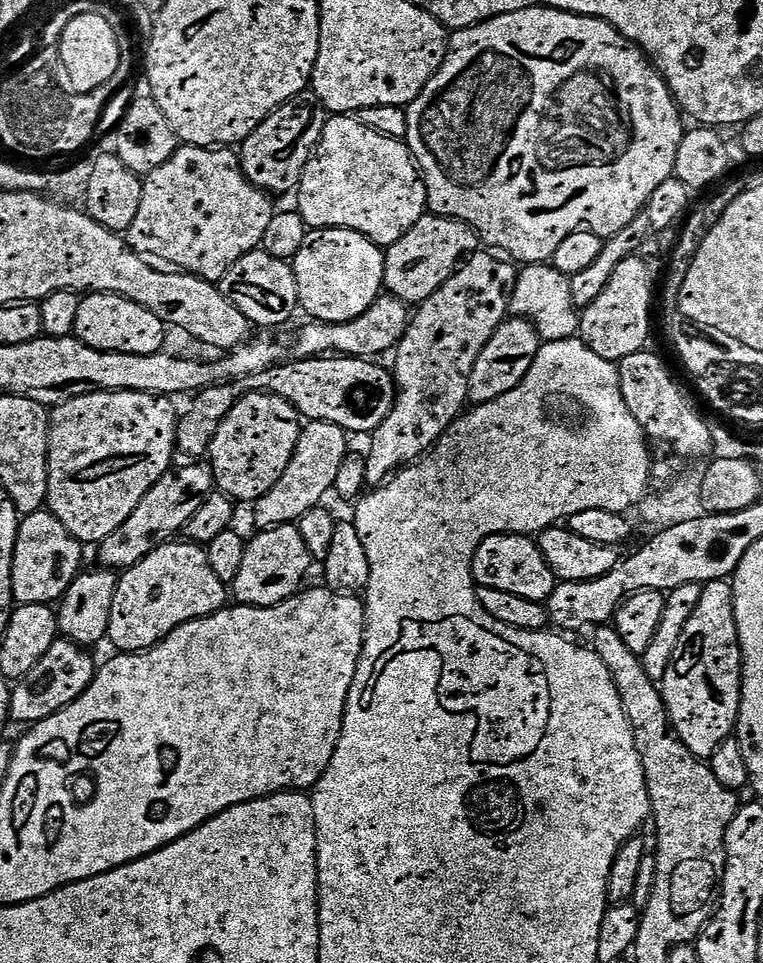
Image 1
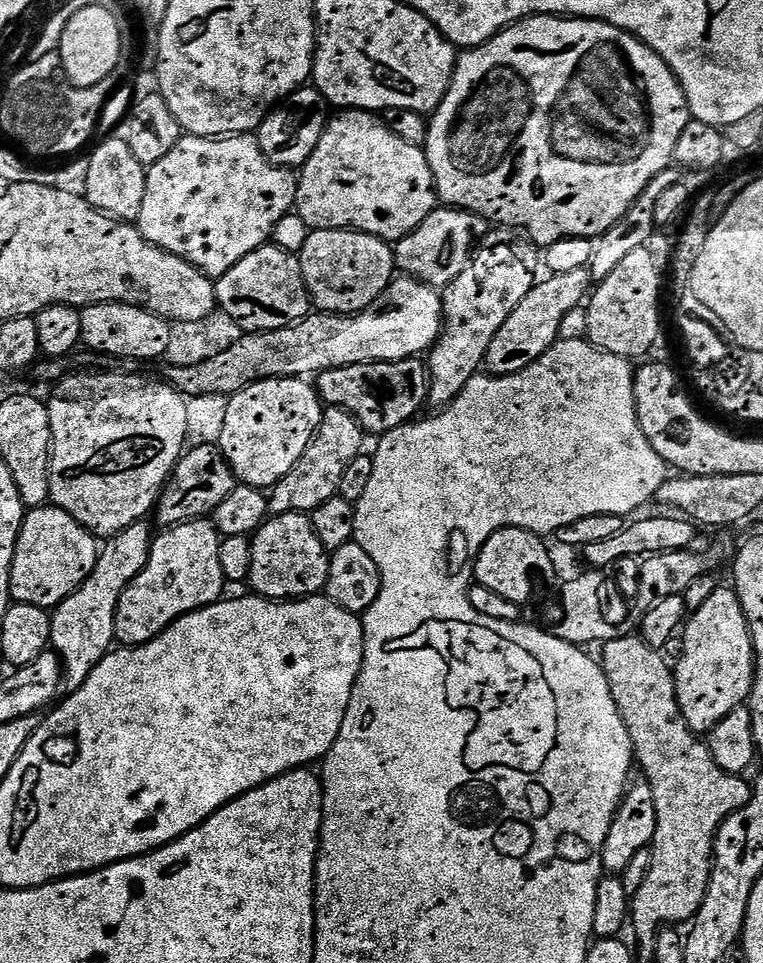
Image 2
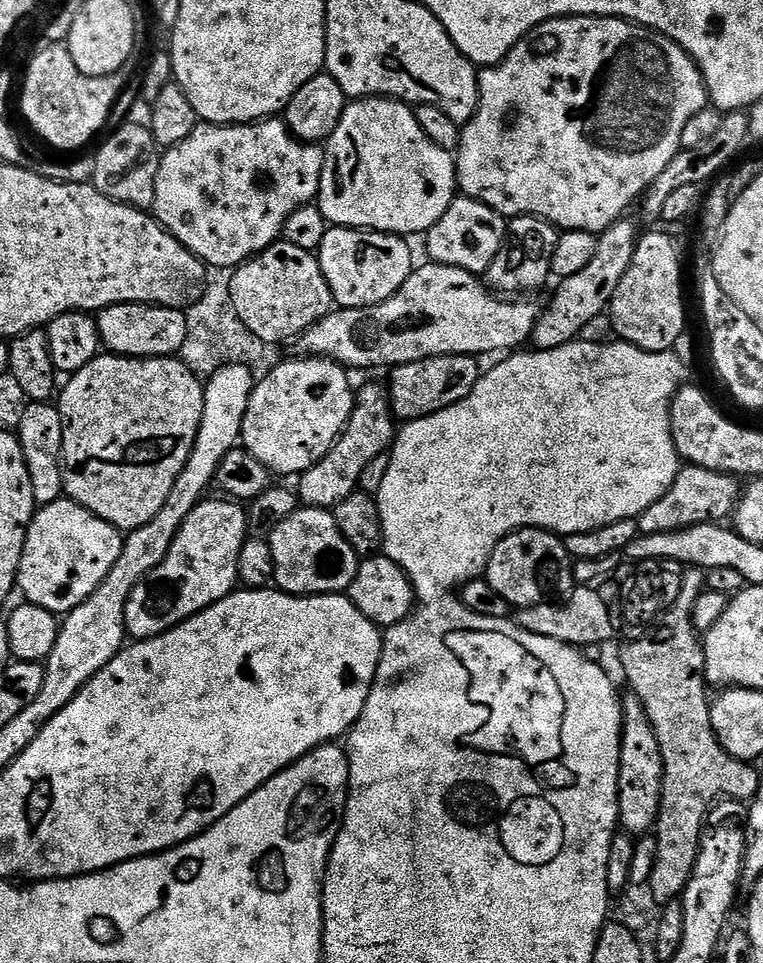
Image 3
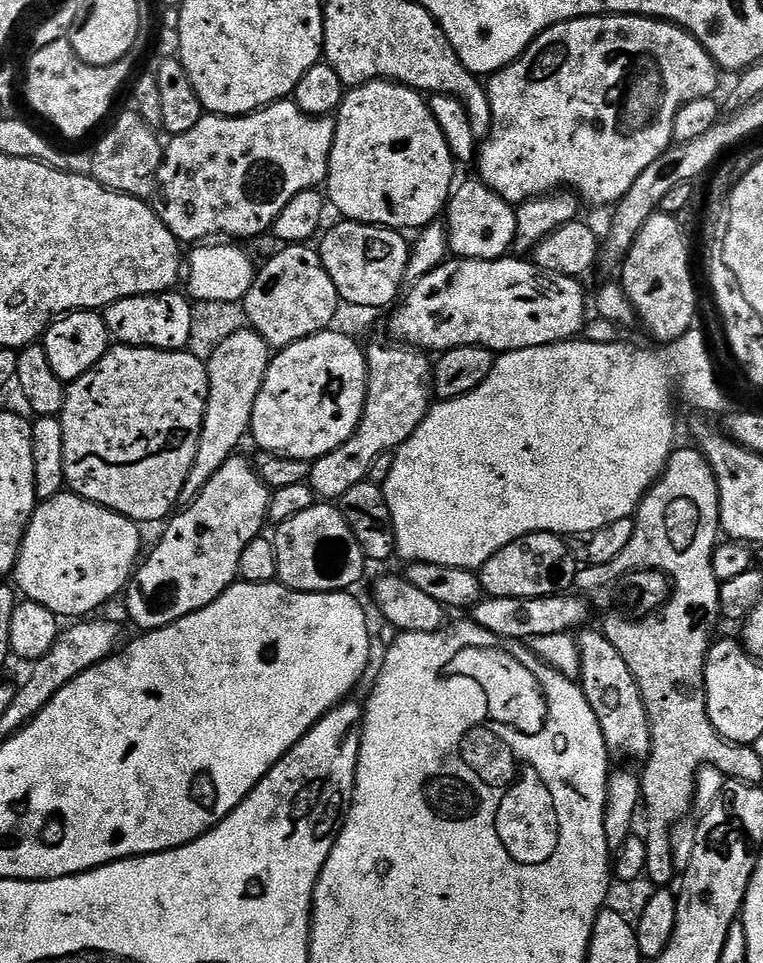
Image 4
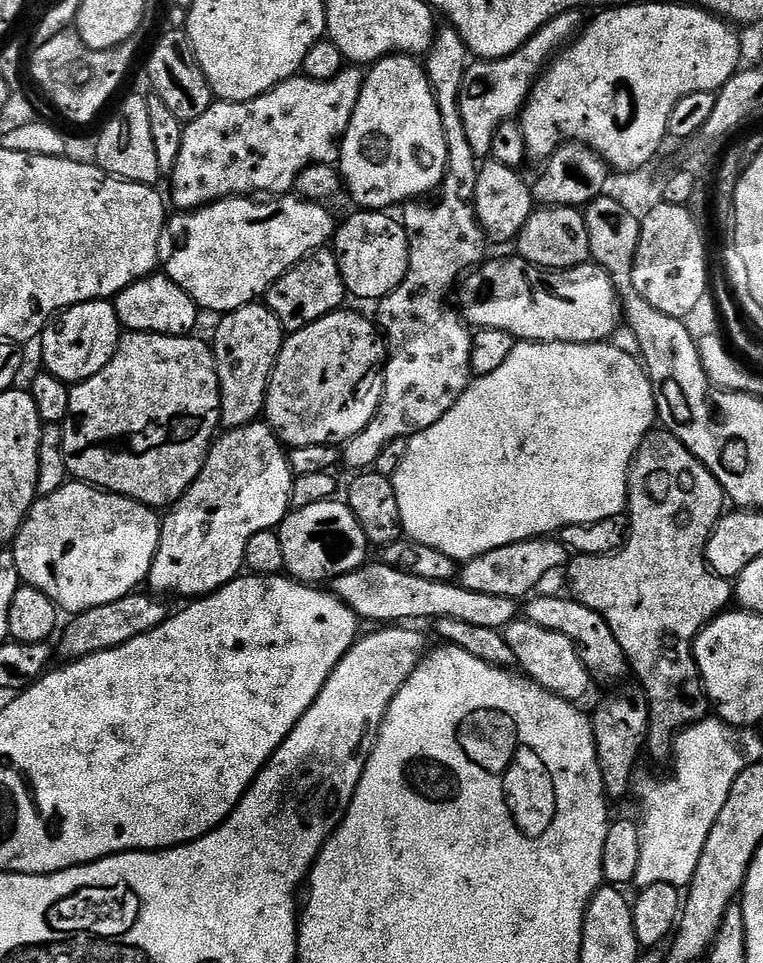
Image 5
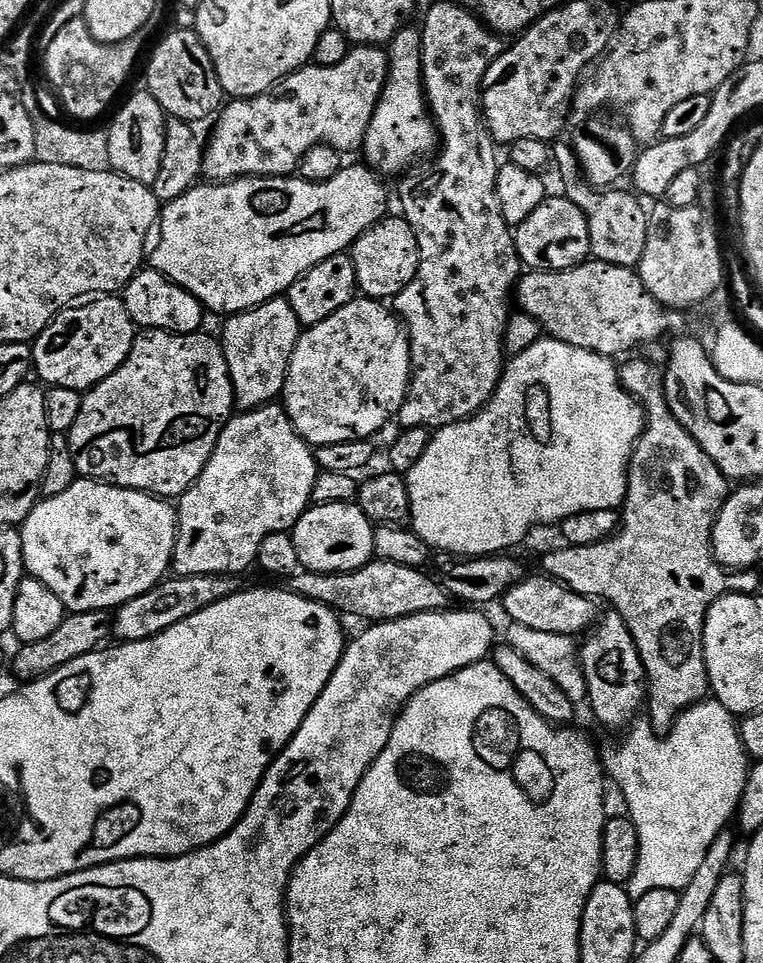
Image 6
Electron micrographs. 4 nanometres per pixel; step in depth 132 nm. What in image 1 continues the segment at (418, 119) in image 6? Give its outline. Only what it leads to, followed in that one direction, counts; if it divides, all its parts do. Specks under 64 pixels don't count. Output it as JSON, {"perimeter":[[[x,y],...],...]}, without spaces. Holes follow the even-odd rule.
{"perimeter":[[[352,114],[329,115],[320,144],[300,179],[298,211],[305,225],[314,228],[345,228],[354,230],[382,249],[398,242],[426,215],[428,191],[408,145],[364,125]]]}

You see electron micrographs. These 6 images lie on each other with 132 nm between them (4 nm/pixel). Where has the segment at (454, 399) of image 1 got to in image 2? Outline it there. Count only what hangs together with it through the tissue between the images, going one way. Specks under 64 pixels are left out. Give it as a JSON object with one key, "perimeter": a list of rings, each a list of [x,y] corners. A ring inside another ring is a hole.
{"perimeter":[[[524,240],[516,245],[477,247],[466,270],[462,270],[462,274],[458,274],[458,278],[443,289],[442,331],[426,356],[428,375],[432,377],[430,400],[433,405],[451,405],[485,367],[494,334],[502,330],[502,322],[514,314],[514,306],[518,306],[518,302],[522,302],[522,298],[526,298],[526,294],[530,294],[532,287],[538,283],[540,268],[542,272],[542,252],[537,245]]]}

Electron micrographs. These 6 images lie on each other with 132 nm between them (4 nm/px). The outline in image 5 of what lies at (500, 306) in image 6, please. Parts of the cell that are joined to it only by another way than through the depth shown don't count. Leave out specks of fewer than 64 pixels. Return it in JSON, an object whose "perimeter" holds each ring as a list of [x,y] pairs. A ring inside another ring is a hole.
{"perimeter":[[[444,26],[437,31],[430,51],[426,56],[426,71],[428,81],[434,86],[436,105],[440,108],[440,117],[444,120],[444,137],[448,140],[447,175],[452,176],[456,185],[443,189],[444,197],[437,204],[432,204],[421,216],[408,212],[402,216],[405,232],[408,234],[408,269],[404,281],[396,287],[389,296],[384,297],[375,305],[375,323],[386,341],[386,363],[382,368],[382,391],[380,405],[374,418],[354,438],[346,441],[342,448],[343,467],[368,470],[376,463],[384,448],[395,440],[405,440],[408,437],[434,426],[450,409],[456,405],[458,398],[468,389],[474,379],[472,371],[473,333],[469,325],[455,311],[444,305],[444,299],[452,287],[457,287],[458,281],[469,270],[485,263],[484,244],[486,237],[476,218],[474,207],[474,189],[478,171],[478,157],[472,151],[470,142],[464,133],[464,124],[460,121],[460,84],[464,81],[464,71],[468,69],[470,53],[464,44],[464,39],[451,26]]]}

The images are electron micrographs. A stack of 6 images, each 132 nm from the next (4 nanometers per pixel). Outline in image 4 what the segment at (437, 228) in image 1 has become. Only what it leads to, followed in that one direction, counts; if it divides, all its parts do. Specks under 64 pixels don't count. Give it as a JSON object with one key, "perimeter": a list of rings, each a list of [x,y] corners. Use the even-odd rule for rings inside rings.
{"perimeter":[[[479,178],[457,183],[446,205],[448,247],[461,260],[498,260],[513,251],[516,242],[516,208]]]}

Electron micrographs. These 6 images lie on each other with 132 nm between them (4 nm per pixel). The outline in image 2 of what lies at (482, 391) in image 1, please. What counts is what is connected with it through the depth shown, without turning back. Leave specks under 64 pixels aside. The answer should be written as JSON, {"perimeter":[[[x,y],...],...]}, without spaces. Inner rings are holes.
{"perimeter":[[[588,268],[570,270],[570,274],[552,274],[547,278],[549,280],[541,279],[532,287],[530,294],[526,294],[526,298],[522,298],[522,302],[514,306],[514,314],[510,314],[510,318],[502,322],[502,330],[494,334],[486,361],[487,371],[491,375],[518,374],[526,370],[526,366],[542,358],[542,354],[554,347],[561,337],[566,314],[581,307],[589,299],[590,289],[594,284]]]}

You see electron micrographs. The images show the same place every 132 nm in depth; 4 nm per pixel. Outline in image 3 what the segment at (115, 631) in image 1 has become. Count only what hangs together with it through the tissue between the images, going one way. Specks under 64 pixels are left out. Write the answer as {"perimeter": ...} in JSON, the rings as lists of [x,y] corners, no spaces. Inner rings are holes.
{"perimeter":[[[205,498],[182,522],[166,558],[134,586],[124,607],[124,627],[133,641],[169,632],[211,604],[232,595],[238,584],[238,554],[249,539],[248,513],[231,498]]]}

